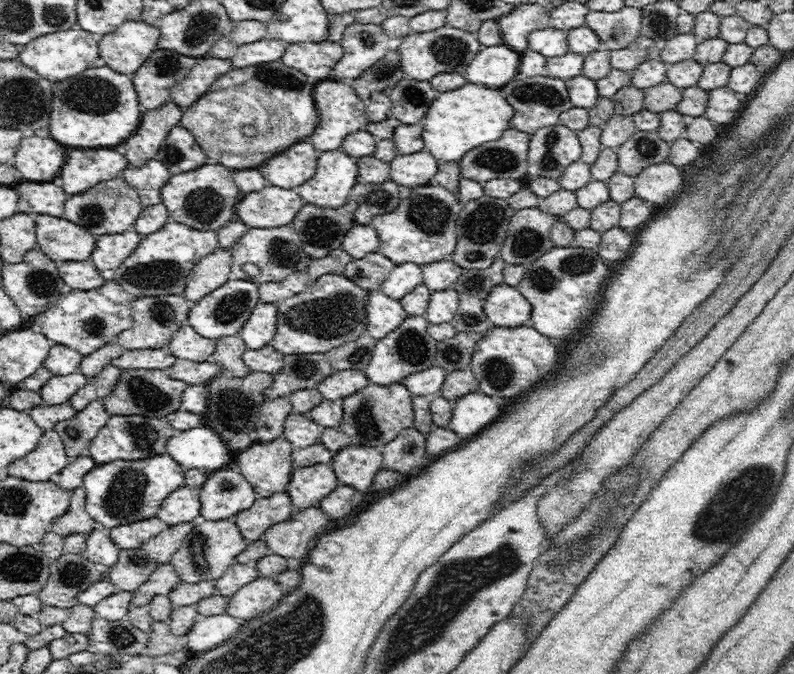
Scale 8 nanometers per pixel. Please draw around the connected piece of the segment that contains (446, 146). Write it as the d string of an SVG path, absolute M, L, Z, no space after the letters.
M466 82L456 90L438 93L429 107L421 132L424 147L434 158L442 161L460 162L466 152L483 145L485 142L498 140L510 124L515 114L513 107L500 96L500 89L492 90L486 85Z

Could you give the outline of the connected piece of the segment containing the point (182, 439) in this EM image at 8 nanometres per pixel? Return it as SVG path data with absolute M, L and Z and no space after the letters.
M204 424L175 432L167 442L166 451L184 471L200 469L204 475L235 463L235 453L230 451L228 444L215 430L206 428Z

